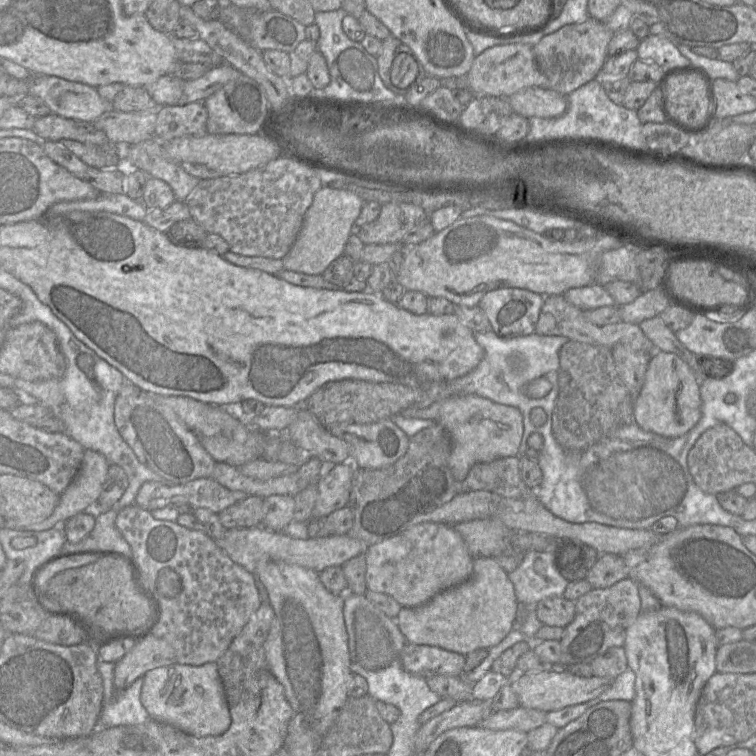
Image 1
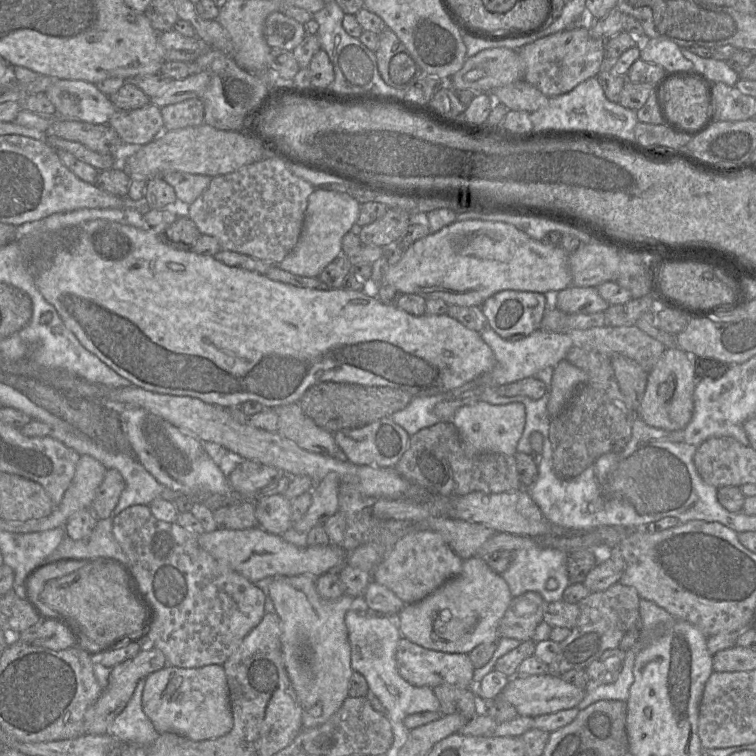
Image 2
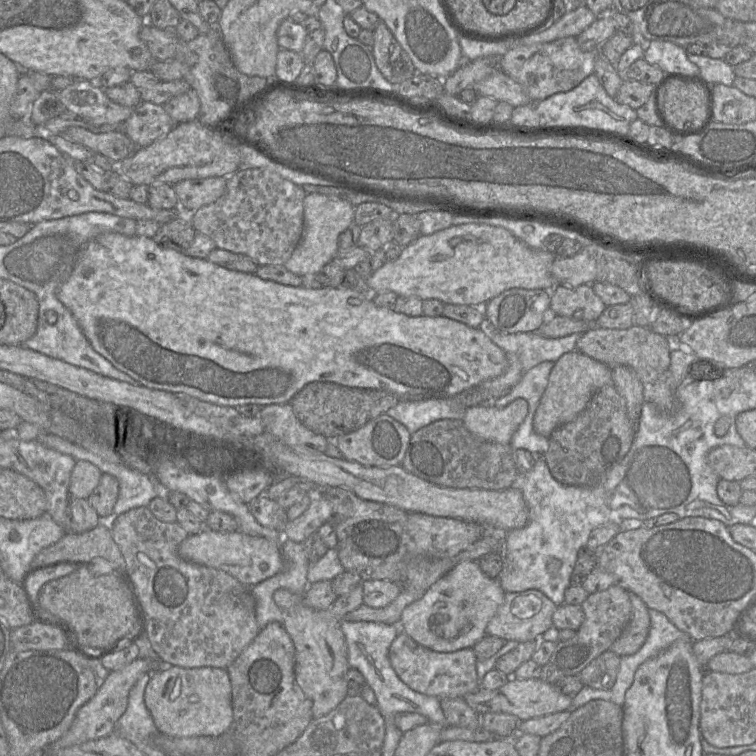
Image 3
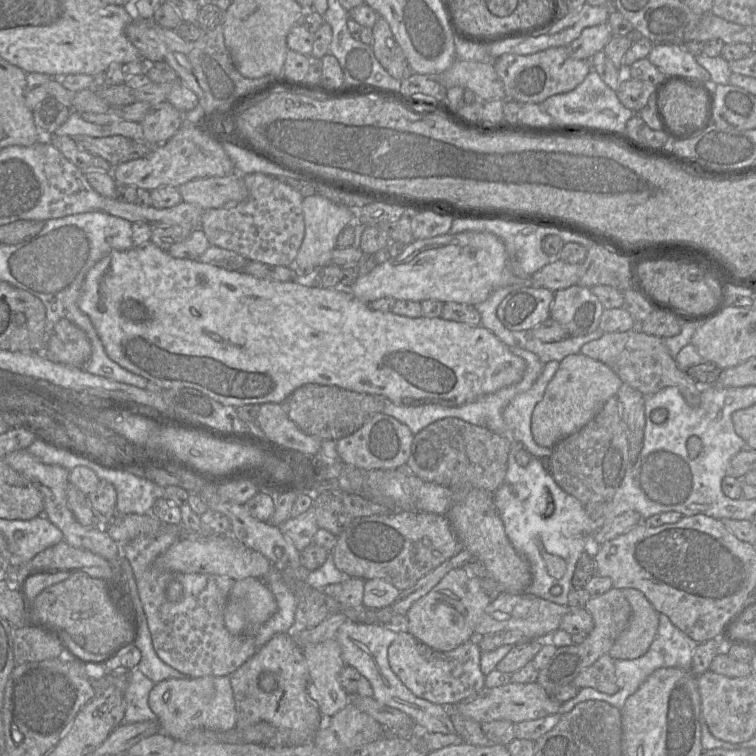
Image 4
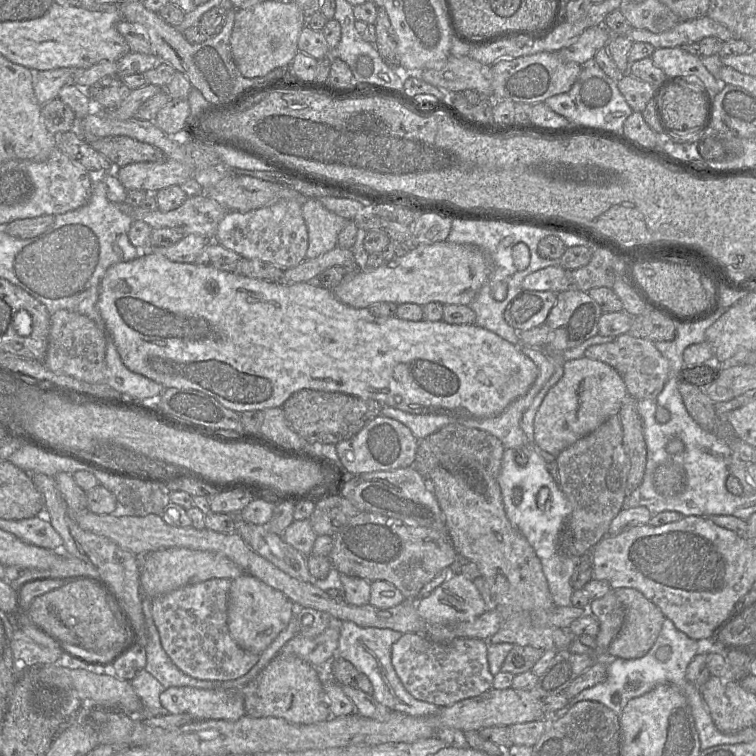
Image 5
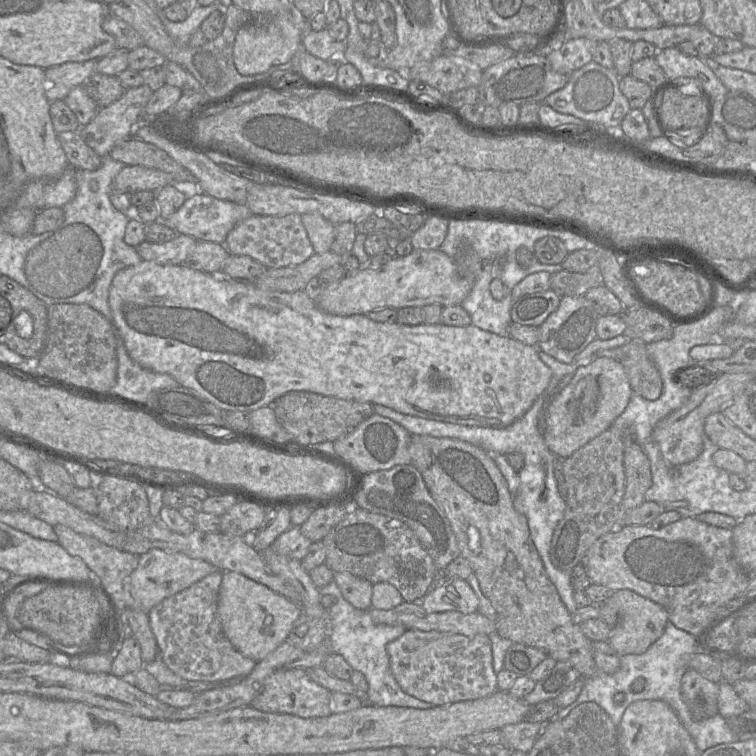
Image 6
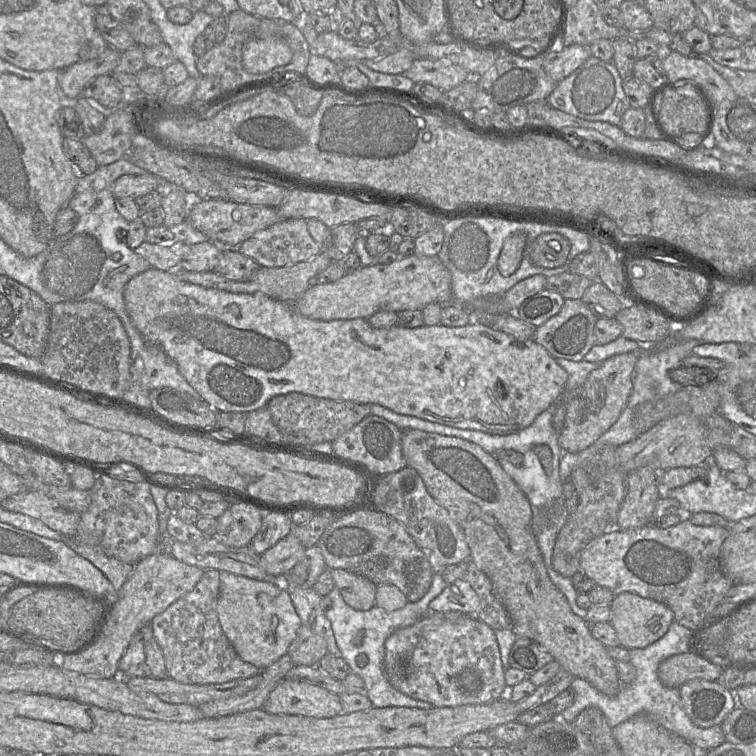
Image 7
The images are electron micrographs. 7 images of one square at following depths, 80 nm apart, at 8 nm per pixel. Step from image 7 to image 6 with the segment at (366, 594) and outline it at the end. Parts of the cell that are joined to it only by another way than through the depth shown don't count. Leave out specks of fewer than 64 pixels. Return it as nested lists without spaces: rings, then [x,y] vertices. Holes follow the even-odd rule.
[[[335,572],[333,580],[338,585],[344,599],[357,609],[369,610],[373,584],[349,572]]]

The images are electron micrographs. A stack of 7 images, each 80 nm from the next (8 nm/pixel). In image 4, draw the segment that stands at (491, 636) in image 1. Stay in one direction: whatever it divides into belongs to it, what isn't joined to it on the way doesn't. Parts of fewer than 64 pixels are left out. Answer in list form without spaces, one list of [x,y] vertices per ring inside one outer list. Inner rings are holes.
[[[464,567],[455,568],[411,605],[406,613],[406,630],[434,650],[450,651],[474,639],[475,627],[490,602],[478,577]]]

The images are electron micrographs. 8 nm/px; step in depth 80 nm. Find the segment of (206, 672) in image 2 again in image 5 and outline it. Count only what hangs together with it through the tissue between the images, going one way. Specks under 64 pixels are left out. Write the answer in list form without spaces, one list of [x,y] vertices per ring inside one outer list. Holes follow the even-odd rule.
[[[169,687],[161,692],[159,701],[168,713],[189,714],[192,722],[237,721],[245,715],[244,698],[240,690]]]

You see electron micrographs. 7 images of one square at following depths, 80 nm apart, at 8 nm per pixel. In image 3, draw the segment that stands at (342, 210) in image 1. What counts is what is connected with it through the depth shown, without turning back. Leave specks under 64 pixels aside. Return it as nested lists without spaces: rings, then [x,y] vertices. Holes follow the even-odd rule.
[[[320,193],[307,194],[303,206],[302,237],[284,266],[300,277],[312,278],[336,257],[339,251],[339,236],[353,225],[356,207],[344,199]]]

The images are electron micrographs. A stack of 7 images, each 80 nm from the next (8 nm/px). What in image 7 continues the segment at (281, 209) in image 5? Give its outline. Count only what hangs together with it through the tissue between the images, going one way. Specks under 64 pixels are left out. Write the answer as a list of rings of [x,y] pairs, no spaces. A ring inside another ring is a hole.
[[[288,218],[259,230],[238,246],[238,250],[254,259],[260,267],[284,267],[309,260],[322,251],[307,228],[307,219]]]

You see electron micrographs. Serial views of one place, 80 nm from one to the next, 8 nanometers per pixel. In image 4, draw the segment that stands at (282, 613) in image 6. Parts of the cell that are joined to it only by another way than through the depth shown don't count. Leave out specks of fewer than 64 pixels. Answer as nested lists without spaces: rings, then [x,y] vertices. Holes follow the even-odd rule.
[[[245,578],[236,581],[230,591],[224,624],[234,635],[253,632],[277,609],[276,599],[263,579]]]

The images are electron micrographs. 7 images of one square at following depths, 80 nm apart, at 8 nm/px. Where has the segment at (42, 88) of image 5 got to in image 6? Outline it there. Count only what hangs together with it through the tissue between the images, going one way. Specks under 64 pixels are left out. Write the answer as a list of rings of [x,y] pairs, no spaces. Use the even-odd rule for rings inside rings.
[[[98,59],[67,62],[45,70],[46,97],[52,102],[63,100],[76,86],[83,86],[96,72]]]

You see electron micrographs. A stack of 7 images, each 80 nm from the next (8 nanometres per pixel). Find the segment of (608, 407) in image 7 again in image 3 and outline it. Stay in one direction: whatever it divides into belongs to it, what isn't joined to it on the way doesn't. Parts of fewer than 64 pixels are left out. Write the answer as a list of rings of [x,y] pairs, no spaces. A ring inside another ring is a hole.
[[[577,350],[564,354],[550,373],[547,388],[539,402],[533,418],[534,431],[544,437],[550,438],[552,432],[560,426],[574,420],[588,405],[592,396],[602,387],[613,383],[612,369]]]

